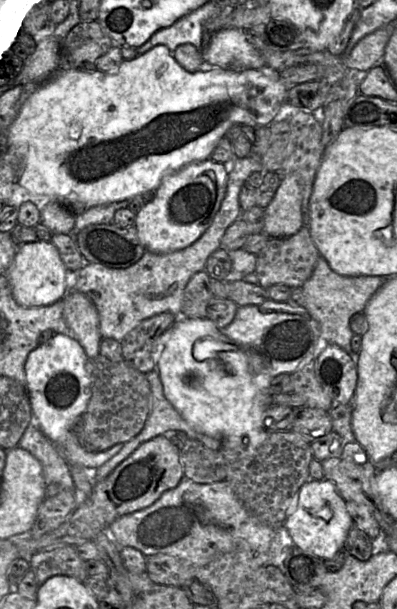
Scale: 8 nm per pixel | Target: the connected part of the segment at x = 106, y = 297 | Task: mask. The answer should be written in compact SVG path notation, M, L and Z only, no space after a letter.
M249 156L234 158L223 164L228 170L225 197L209 228L193 244L184 249L166 254L146 251L136 263L127 268L108 268L99 264L86 263L83 268L75 271L76 281L73 288L69 289L69 291L74 290L83 293L92 301L98 312L99 329L102 339L113 338L121 341L140 322L163 312L172 313L177 317L182 316L184 291L188 282L194 274L205 269L206 261L210 254L221 247L221 240L226 230L241 216L242 209L240 207L239 195L246 179L253 172L265 171L258 161Z

